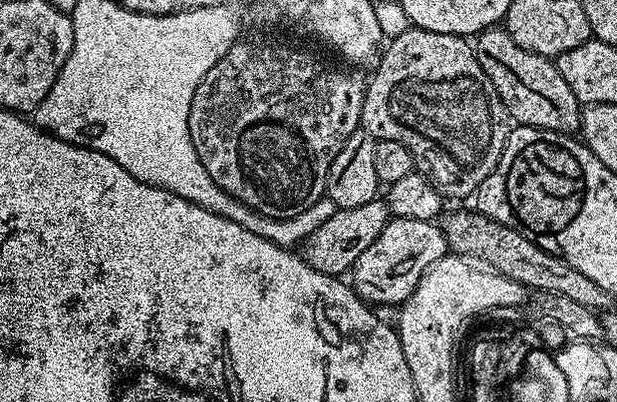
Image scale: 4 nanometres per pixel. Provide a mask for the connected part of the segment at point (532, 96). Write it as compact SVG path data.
M504 27L485 28L475 37L475 51L483 74L495 86L497 97L509 112L510 121L526 128L542 128L552 132L573 134L581 127L581 101L571 94L571 86L559 74L550 57L531 54L515 46L515 38L505 33Z

